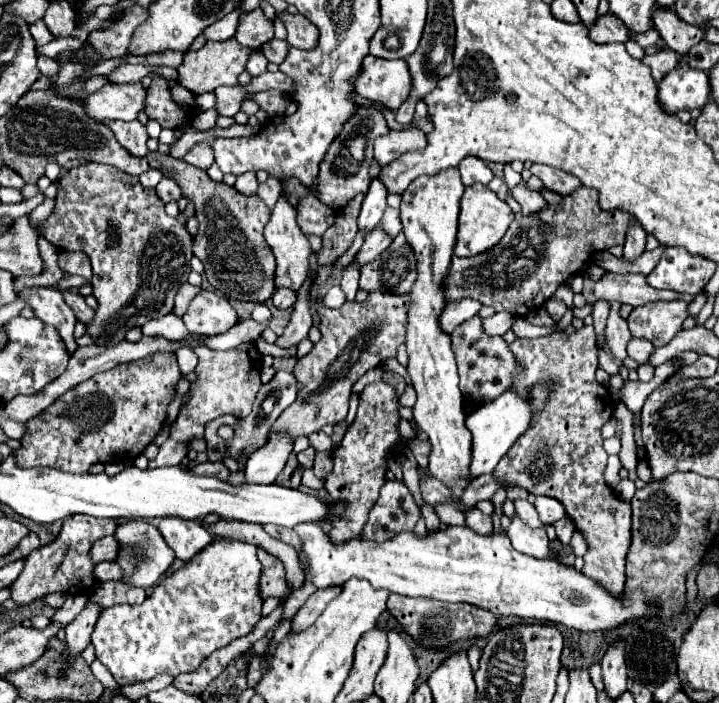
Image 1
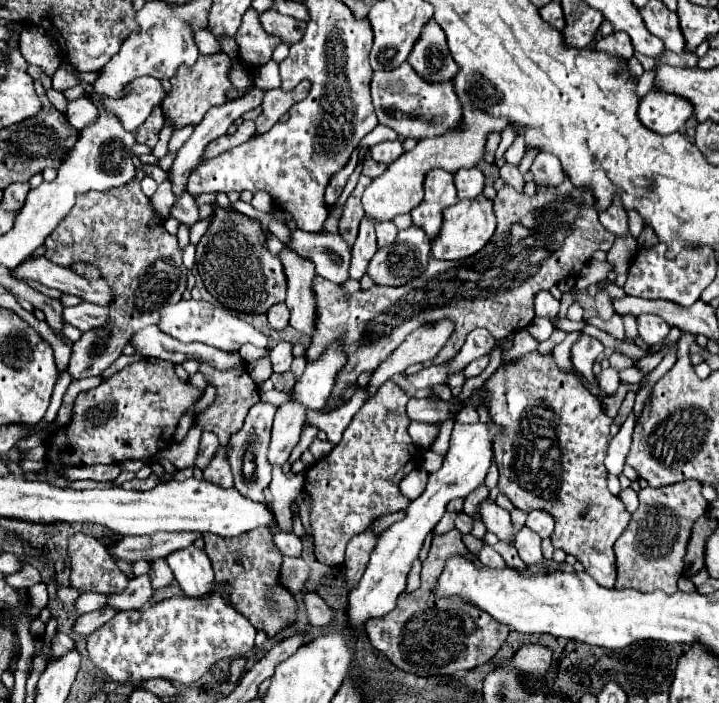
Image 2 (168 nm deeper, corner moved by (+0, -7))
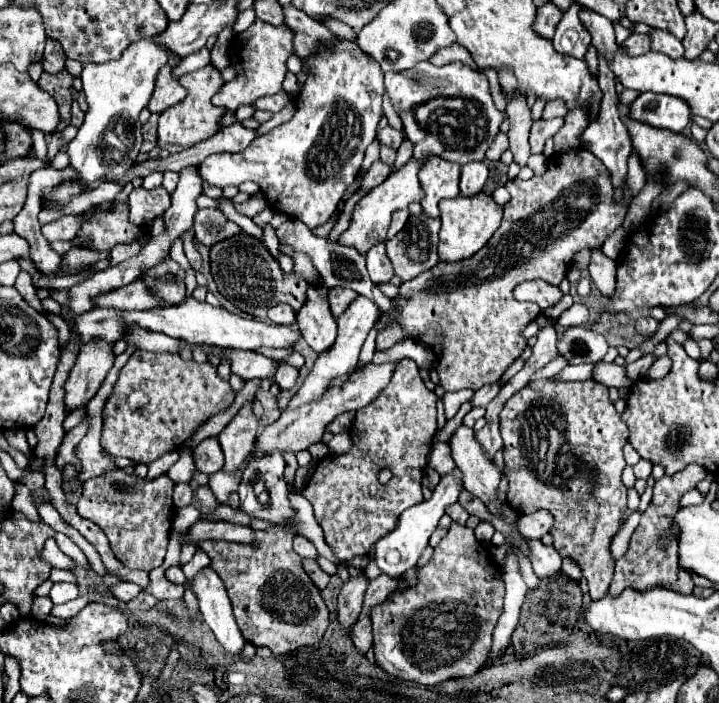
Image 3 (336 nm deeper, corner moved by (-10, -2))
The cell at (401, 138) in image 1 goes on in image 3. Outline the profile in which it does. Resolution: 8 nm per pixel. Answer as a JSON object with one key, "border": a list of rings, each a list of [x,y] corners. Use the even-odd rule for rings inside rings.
{"border":[[[385,126],[383,130],[379,130],[377,132],[377,140],[381,142],[381,144],[385,144],[385,146],[391,146],[391,148],[399,148],[399,144],[403,142],[403,132],[399,132],[399,130],[395,130],[395,128],[391,128],[391,126]]]}

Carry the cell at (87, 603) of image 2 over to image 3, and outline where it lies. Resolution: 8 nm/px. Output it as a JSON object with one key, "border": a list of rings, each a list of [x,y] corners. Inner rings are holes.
{"border":[[[121,582],[121,584],[111,586],[109,592],[111,592],[117,600],[121,600],[121,602],[129,602],[129,600],[133,600],[133,598],[141,592],[141,588],[139,588],[137,584],[133,584],[133,582]]]}

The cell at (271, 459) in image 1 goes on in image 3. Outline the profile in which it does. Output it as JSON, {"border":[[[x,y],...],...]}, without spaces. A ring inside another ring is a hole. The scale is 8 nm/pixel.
{"border":[[[357,296],[349,306],[347,310],[337,318],[337,326],[339,326],[339,334],[337,334],[337,340],[335,340],[335,346],[323,354],[317,356],[317,362],[313,366],[313,370],[309,372],[309,376],[305,378],[305,382],[301,384],[299,392],[293,396],[293,400],[289,402],[289,408],[291,406],[301,406],[301,404],[307,404],[311,402],[311,398],[319,398],[319,394],[325,394],[327,392],[327,384],[337,378],[337,376],[343,376],[343,374],[351,374],[355,370],[355,364],[359,360],[359,350],[367,338],[367,332],[373,328],[373,324],[379,320],[381,316],[381,310],[377,308],[377,304],[365,296]]]}

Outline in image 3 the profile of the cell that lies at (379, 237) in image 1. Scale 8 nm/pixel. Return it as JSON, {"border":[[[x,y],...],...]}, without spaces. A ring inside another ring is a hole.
{"border":[[[397,210],[397,212],[393,214],[393,220],[391,220],[391,226],[389,226],[387,238],[393,238],[393,236],[405,226],[407,218],[409,218],[409,210]]]}

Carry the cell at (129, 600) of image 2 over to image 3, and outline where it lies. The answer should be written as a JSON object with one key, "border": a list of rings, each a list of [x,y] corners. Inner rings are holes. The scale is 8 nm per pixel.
{"border":[[[155,568],[151,570],[151,584],[147,588],[149,594],[157,596],[159,600],[165,600],[165,598],[183,598],[183,592],[185,592],[185,586],[183,584],[173,584],[165,578],[163,574],[163,568]]]}

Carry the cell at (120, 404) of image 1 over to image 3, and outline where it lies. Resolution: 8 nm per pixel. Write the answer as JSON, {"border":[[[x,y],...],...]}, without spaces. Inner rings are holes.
{"border":[[[139,350],[123,366],[113,394],[103,408],[103,448],[135,464],[151,464],[163,454],[183,446],[191,434],[211,416],[227,410],[235,392],[221,380],[209,362],[185,362],[179,354],[155,354]]]}

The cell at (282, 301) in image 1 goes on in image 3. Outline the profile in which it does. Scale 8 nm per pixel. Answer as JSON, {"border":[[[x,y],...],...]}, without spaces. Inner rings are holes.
{"border":[[[277,304],[267,312],[267,318],[273,324],[287,324],[287,322],[295,320],[295,312],[291,312],[291,306],[287,306],[287,304]]]}

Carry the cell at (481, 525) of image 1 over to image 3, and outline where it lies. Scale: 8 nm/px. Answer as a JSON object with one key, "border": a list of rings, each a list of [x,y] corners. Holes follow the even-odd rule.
{"border":[[[451,504],[451,506],[447,506],[445,514],[449,514],[451,520],[453,520],[453,522],[459,522],[459,524],[465,524],[465,520],[469,518],[467,510],[465,510],[461,504]]]}

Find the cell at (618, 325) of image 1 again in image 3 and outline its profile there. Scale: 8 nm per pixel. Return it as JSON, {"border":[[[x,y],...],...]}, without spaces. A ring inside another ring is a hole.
{"border":[[[601,248],[591,250],[589,274],[601,294],[609,294],[611,290],[615,290],[615,262],[607,258]]]}

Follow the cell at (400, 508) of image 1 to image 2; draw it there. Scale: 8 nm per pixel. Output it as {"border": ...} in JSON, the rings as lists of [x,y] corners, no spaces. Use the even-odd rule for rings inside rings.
{"border":[[[369,527],[365,533],[355,535],[349,545],[347,545],[347,555],[345,555],[345,577],[347,577],[347,585],[353,587],[353,583],[357,583],[357,579],[361,579],[365,565],[369,563],[369,557],[377,545],[379,535]]]}

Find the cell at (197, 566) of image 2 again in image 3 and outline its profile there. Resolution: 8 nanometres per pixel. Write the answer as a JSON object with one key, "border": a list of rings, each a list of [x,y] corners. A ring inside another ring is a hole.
{"border":[[[203,568],[193,578],[191,588],[199,600],[203,620],[213,630],[225,656],[237,656],[245,646],[245,638],[241,636],[241,630],[233,618],[231,602],[227,600],[227,594],[223,590],[223,580],[215,576],[213,568]]]}

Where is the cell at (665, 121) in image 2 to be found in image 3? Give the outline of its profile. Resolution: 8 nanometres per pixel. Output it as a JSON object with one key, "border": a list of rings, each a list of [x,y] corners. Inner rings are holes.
{"border":[[[655,92],[639,94],[629,106],[629,118],[677,134],[689,124],[689,114],[691,110],[681,98]]]}

